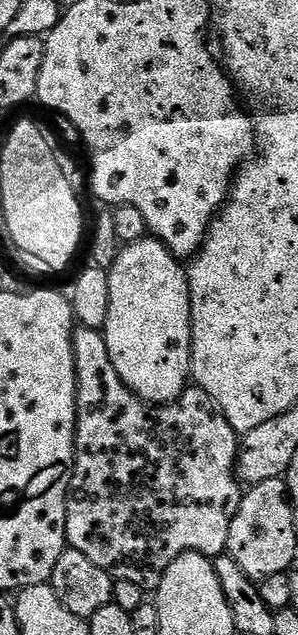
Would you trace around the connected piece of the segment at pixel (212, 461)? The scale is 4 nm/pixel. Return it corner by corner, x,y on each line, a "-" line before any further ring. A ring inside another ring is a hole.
81,328
74,333
73,350
77,360
77,464
73,476
72,489
75,497
69,503
69,519
67,520
67,542
72,549
87,552
91,560
113,566
142,566
145,570
164,572
172,562
187,552
196,550
198,554
218,556
225,554
229,545
231,524
241,506
243,486
239,481
239,431
229,423
229,418
221,411
221,405
211,395
200,388
187,388
168,404
150,404
125,381
113,361
113,354
104,333
97,328

